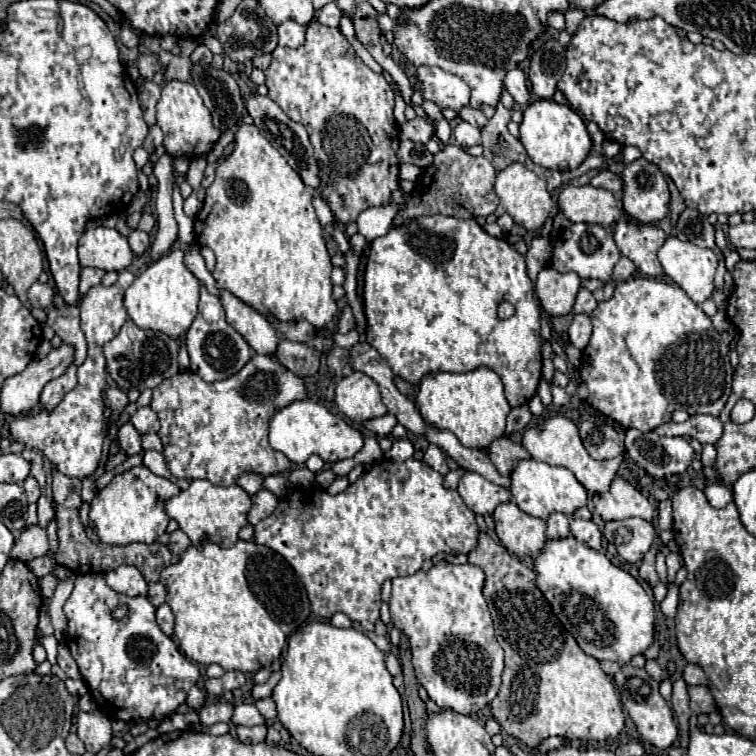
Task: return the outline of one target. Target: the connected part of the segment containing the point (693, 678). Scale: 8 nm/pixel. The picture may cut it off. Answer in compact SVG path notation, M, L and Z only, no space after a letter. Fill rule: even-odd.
M688 663L688 665L684 667L682 677L684 677L684 681L686 681L688 685L708 685L706 673L704 673L698 665L692 665L692 663Z

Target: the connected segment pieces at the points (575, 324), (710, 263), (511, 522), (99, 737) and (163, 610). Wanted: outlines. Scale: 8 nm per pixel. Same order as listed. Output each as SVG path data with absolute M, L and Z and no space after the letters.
M574 315L572 323L568 327L568 335L570 335L572 345L576 345L578 349L584 349L590 341L590 335L592 335L590 317L588 315Z
M668 237L658 251L664 273L680 285L694 303L704 303L714 291L714 271L718 257L712 249Z
M502 503L494 511L496 535L514 555L538 555L546 545L546 521L526 515L516 503Z
M78 711L76 725L78 725L78 737L86 745L86 751L90 751L94 755L100 749L104 749L112 739L110 719L106 715L102 715L100 711L88 711L88 713Z
M164 603L164 605L160 605L160 607L156 609L156 623L158 623L158 627L160 627L166 635L172 637L172 633L174 633L174 615L172 615L168 603Z

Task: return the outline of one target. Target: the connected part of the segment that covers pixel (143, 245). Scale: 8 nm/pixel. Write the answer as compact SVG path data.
M134 229L134 231L128 235L128 241L130 241L130 247L132 247L132 251L134 251L136 255L144 253L144 251L150 247L148 233L144 233L144 231L138 231L138 229Z

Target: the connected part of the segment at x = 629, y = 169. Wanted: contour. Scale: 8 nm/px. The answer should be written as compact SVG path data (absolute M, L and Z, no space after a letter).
M644 157L628 163L622 171L624 211L638 223L650 225L668 215L670 191L662 171Z

